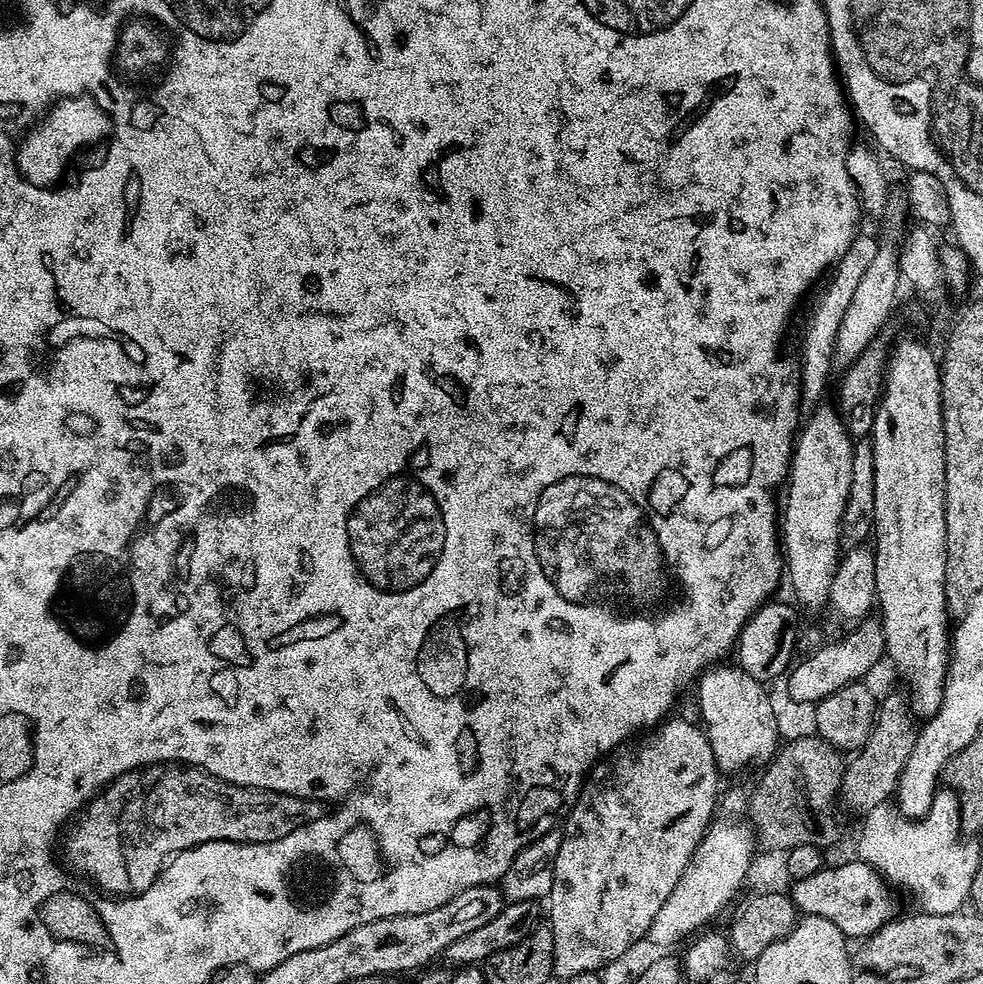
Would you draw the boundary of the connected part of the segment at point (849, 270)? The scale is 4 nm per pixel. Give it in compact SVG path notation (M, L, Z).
M856 235L850 242L846 254L834 265L834 271L831 273L832 281L825 286L824 293L817 298L816 305L808 316L808 325L804 328L804 341L800 344L800 360L798 359L802 400L805 405L815 405L819 401L816 399L824 392L824 386L828 382L828 371L834 368L836 335L842 322L842 314L846 314L846 306L850 306L850 298L854 298L854 290L858 287L862 274L866 274L877 247L878 240L874 237Z

